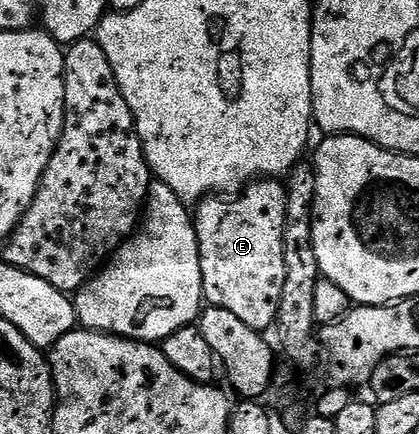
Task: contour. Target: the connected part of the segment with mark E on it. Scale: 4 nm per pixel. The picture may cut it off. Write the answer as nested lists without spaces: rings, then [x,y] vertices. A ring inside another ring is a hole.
[[[257,179],[227,199],[220,195],[205,197],[194,209],[204,301],[238,315],[246,327],[257,331],[275,326],[285,286],[283,223],[287,202],[288,191],[283,180]]]

